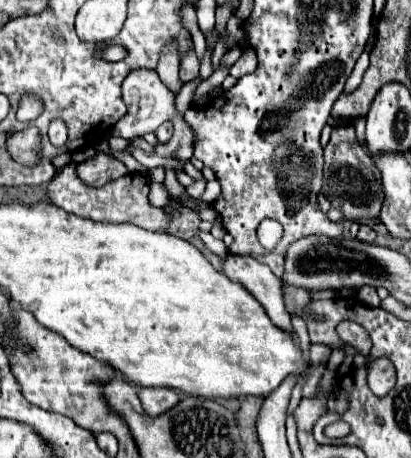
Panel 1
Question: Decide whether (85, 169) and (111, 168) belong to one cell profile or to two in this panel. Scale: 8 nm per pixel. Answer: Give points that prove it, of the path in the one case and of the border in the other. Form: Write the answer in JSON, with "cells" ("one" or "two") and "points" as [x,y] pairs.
{"cells":"one","points":[[111,165]]}

